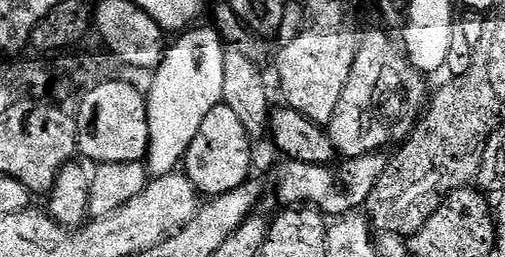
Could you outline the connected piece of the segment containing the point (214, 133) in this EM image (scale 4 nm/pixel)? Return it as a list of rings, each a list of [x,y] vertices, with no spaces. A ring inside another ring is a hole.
[[[218,105],[210,116],[198,128],[198,136],[194,136],[194,144],[190,144],[188,156],[182,166],[187,176],[204,196],[225,194],[249,181],[252,170],[253,139],[246,132],[242,120],[238,118],[234,108]]]

